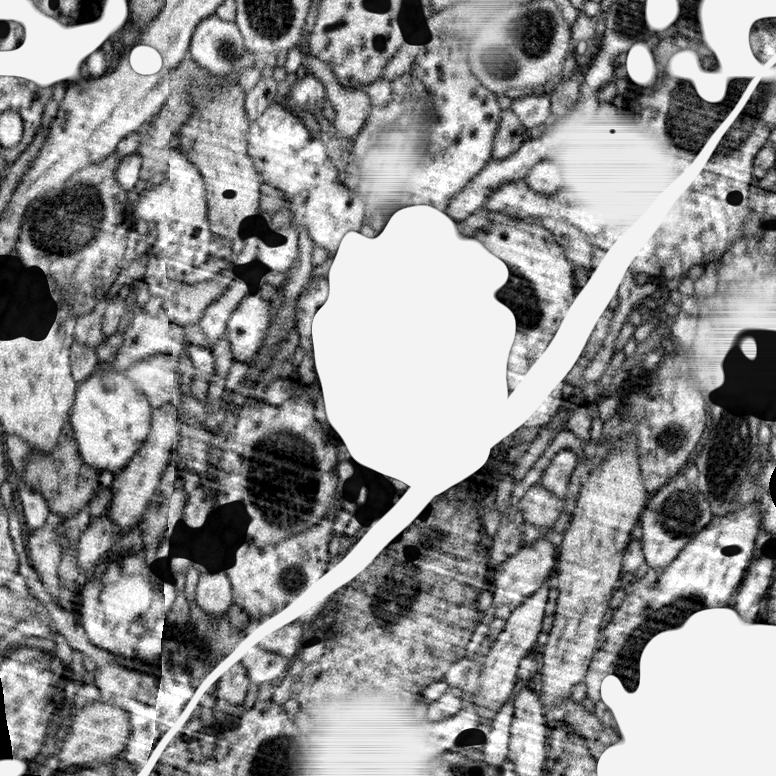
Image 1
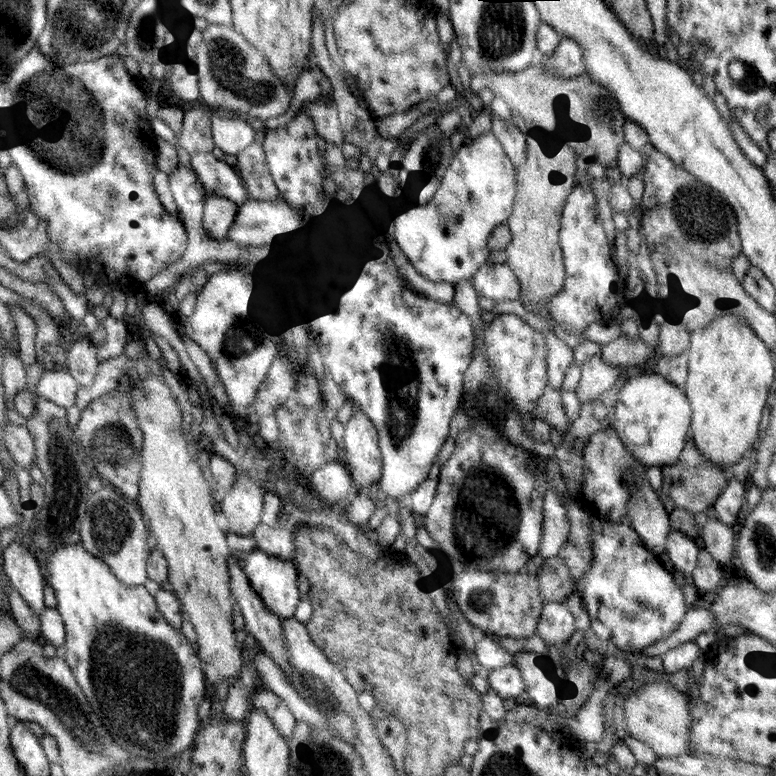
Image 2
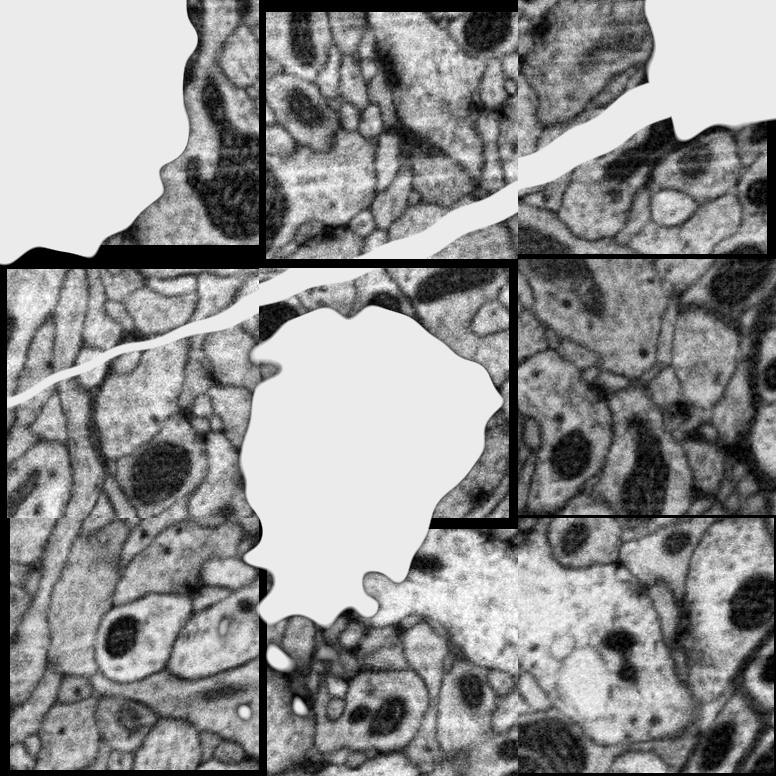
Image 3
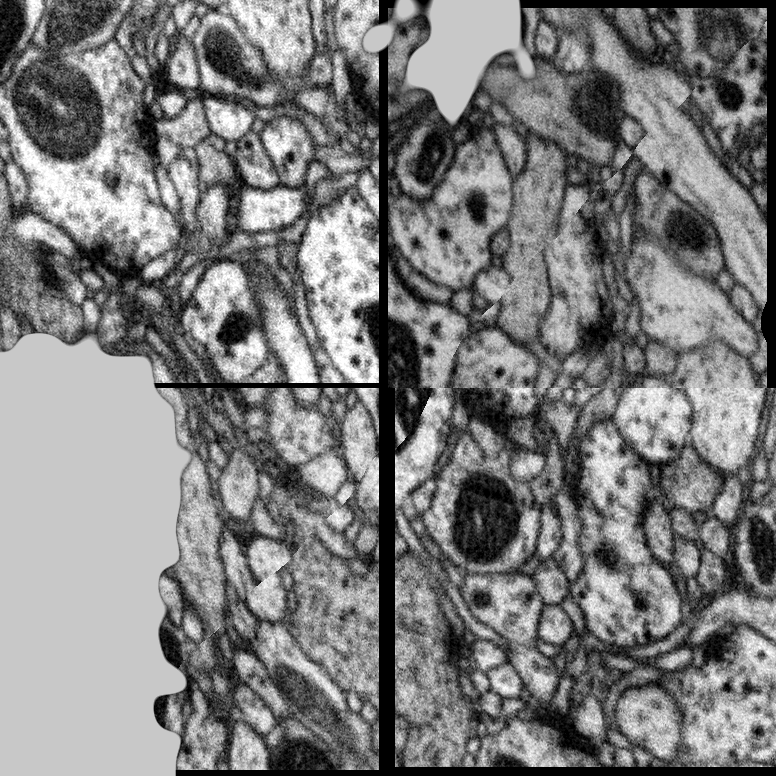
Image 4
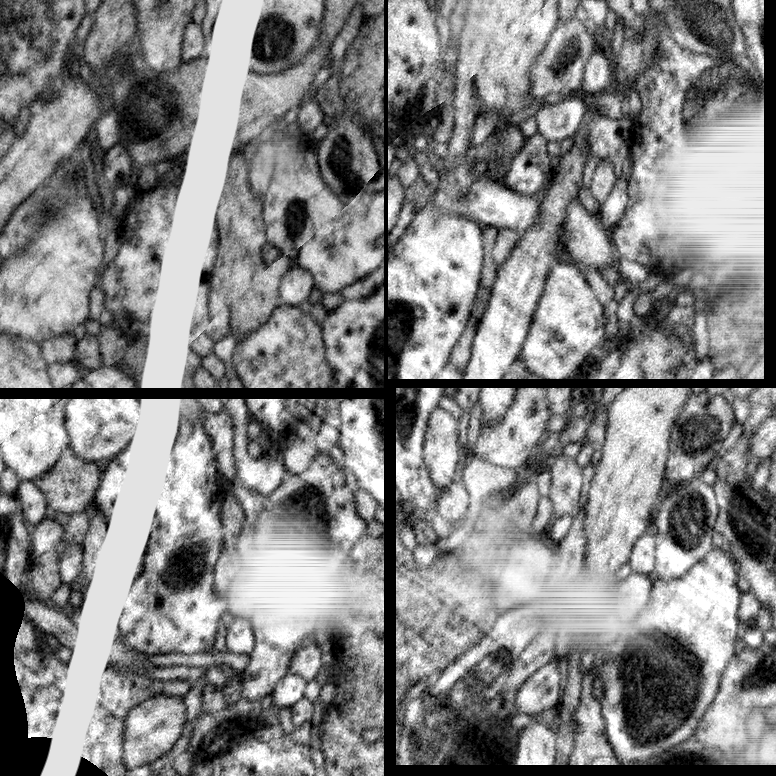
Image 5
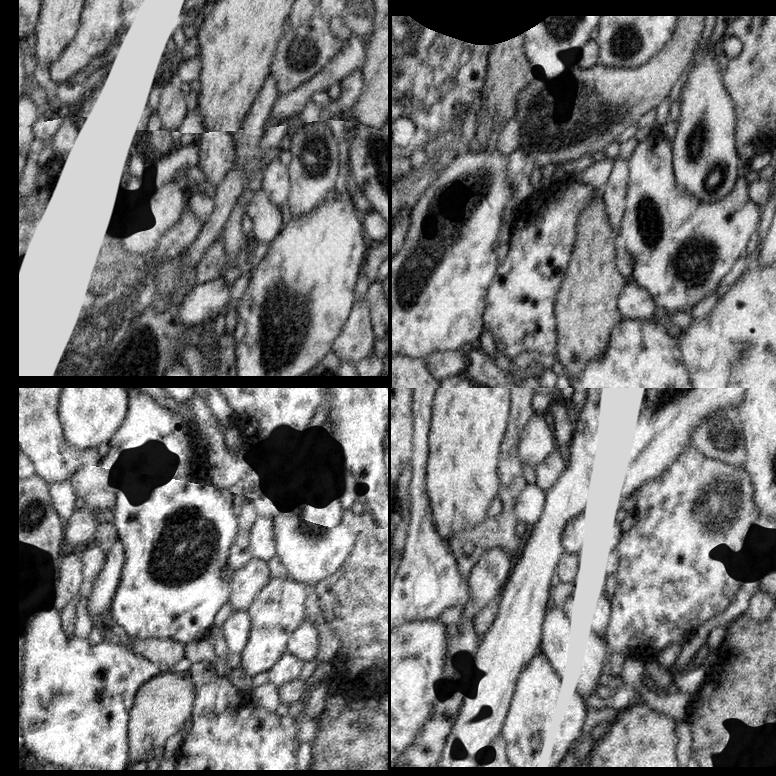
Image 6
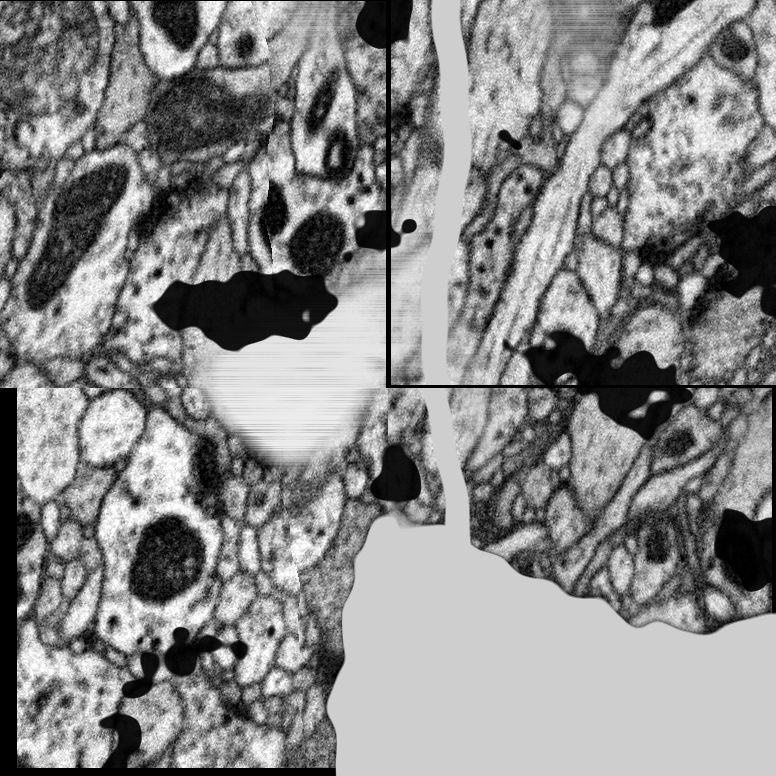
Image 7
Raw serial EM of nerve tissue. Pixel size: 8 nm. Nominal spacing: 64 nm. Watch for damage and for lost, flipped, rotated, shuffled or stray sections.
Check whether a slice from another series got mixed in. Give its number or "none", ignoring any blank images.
3

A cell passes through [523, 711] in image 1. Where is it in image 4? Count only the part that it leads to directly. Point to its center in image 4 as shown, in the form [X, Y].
[247, 758]

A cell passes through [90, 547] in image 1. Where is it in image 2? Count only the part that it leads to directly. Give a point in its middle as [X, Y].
[681, 551]

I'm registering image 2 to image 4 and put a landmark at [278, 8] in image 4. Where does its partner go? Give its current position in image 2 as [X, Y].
[280, 22]

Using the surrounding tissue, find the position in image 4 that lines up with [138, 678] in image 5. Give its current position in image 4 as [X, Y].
[657, 669]

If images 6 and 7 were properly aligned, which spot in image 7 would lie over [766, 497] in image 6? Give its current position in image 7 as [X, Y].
[775, 102]

